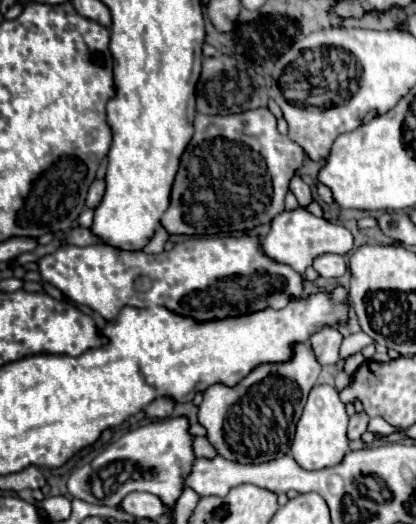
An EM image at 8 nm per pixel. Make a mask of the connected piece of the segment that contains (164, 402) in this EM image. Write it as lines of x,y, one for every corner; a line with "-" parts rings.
158,396
144,408
148,418
168,418
172,410
174,410
174,400
170,396

